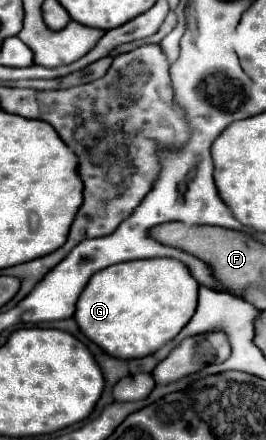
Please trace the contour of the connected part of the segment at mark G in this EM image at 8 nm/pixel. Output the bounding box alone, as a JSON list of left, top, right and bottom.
[75,259,199,361]

